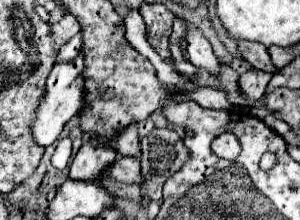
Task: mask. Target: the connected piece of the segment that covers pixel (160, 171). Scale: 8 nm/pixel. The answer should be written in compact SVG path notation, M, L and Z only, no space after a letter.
M152 130L142 138L142 198L162 200L164 182L176 174L190 158L188 148L174 130Z

